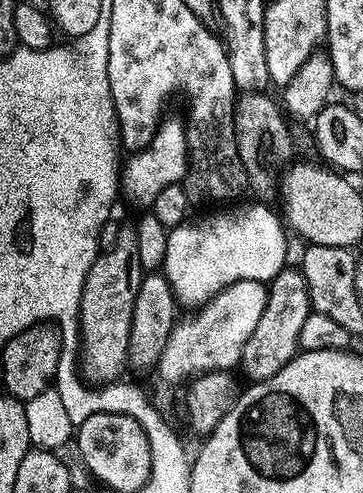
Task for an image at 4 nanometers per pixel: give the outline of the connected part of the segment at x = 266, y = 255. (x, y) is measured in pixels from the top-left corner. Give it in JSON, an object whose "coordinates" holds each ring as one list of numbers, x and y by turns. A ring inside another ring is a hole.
{"coordinates":[[248,203,245,207,232,205,229,211,216,209,213,215,200,219,197,223,185,221,181,225,171,228,168,232,168,244,166,245,166,257,162,264,162,274,168,278,177,300,181,304,203,304,212,299,224,287,238,282,240,279,259,279,271,281,280,271,285,269,284,258,288,255,288,243,284,240,285,224,281,216,276,215,268,207,260,203]]}

